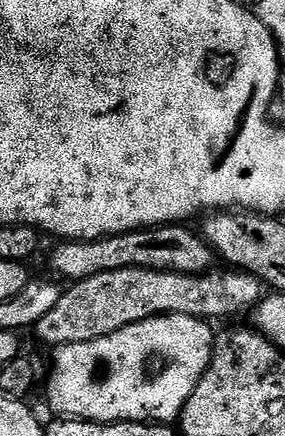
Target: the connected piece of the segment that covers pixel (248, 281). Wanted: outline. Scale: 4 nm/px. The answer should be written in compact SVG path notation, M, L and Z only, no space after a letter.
M140 266L101 272L68 285L61 300L33 328L50 348L85 344L101 340L129 324L156 318L162 314L184 314L194 318L231 318L242 310L250 311L265 297L265 287L251 274L234 268L212 269L205 274L174 274L168 270L143 270Z

